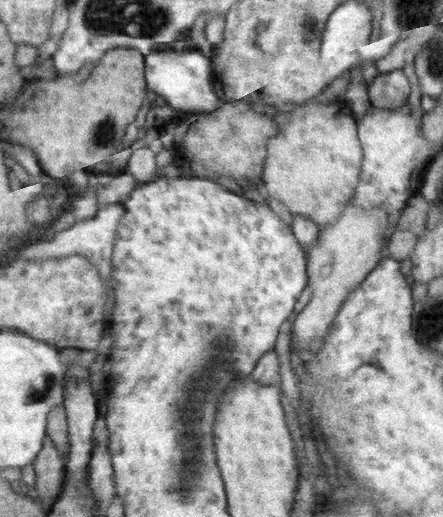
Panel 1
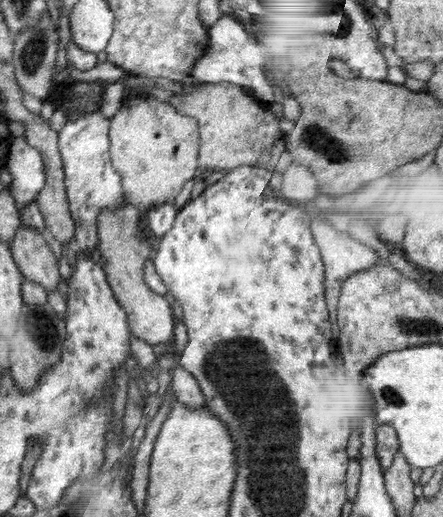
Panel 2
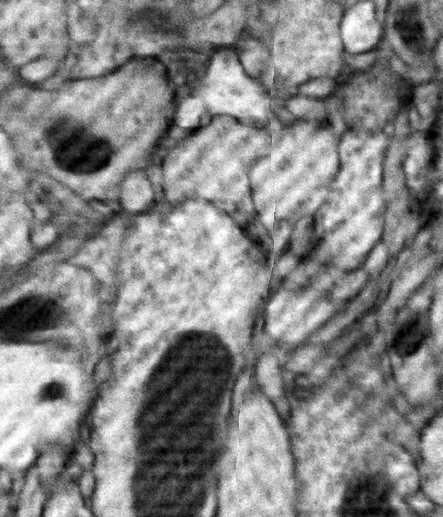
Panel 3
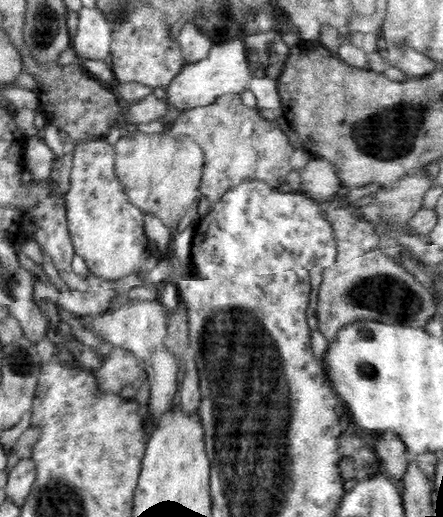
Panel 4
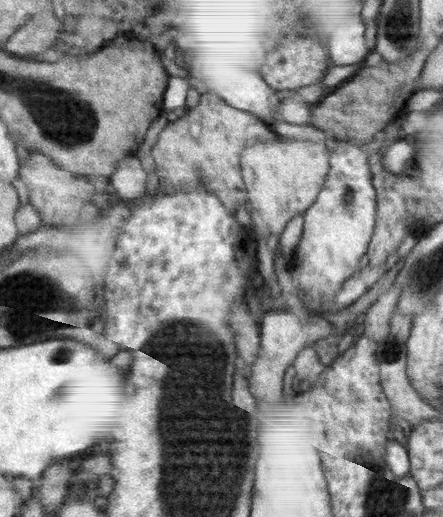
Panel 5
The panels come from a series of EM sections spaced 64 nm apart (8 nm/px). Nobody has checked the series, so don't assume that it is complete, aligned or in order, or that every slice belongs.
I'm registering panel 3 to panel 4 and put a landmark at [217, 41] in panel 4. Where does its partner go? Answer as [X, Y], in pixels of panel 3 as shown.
[235, 60]

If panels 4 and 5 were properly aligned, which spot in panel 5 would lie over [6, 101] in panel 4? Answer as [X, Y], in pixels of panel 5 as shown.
[438, 103]

